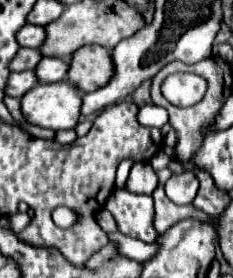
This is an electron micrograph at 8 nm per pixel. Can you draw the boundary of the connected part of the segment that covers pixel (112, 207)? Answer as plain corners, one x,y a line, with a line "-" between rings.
113,190
107,210
115,216
119,232
137,240
155,242
157,232
153,228
153,198
147,194
131,194
127,190

